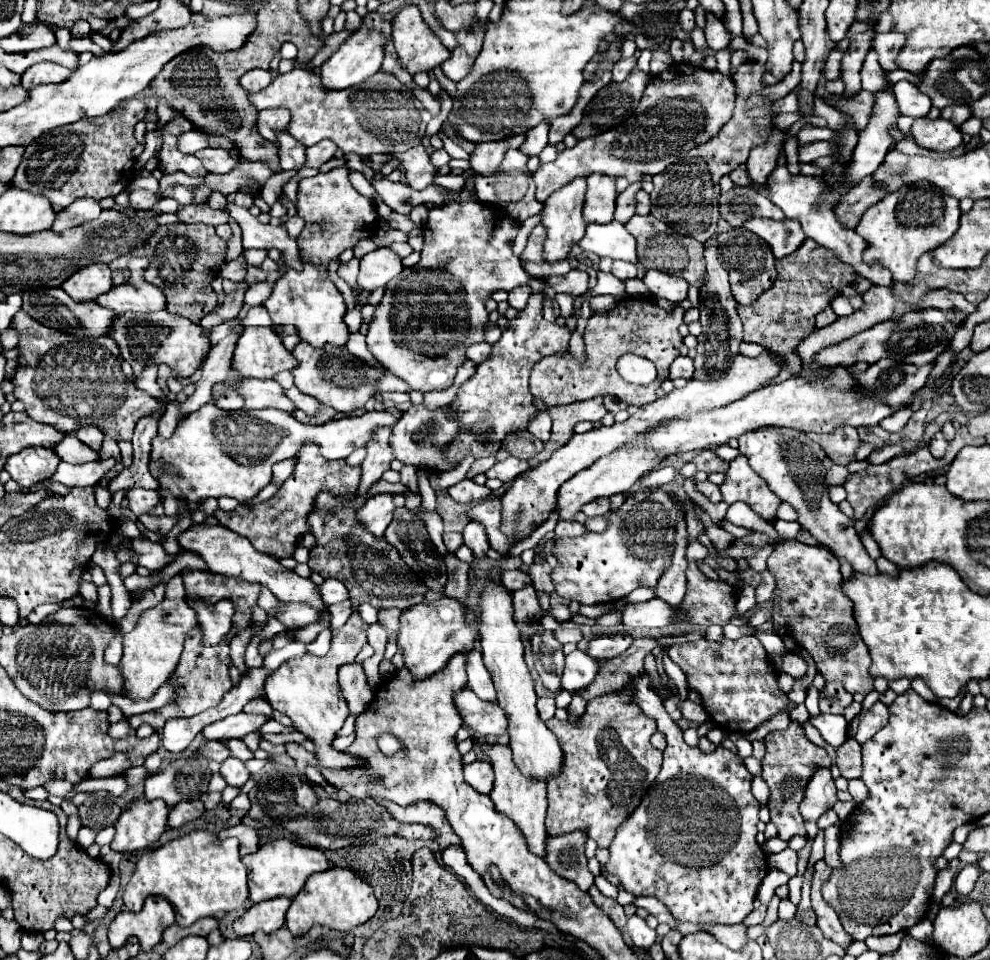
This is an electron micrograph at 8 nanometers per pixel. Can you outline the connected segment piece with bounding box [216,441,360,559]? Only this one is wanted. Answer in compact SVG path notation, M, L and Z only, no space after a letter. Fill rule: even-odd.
M306 442L298 453L298 461L294 465L294 473L280 485L278 493L270 497L264 503L258 503L254 507L238 505L234 511L216 511L216 519L222 527L228 527L244 537L250 539L250 543L262 551L270 553L276 559L292 557L292 551L298 543L298 539L308 533L306 517L312 511L312 503L316 499L318 491L330 491L336 495L350 497L356 493L356 485L360 481L360 467L348 467L345 459L327 460L319 453L319 448L312 442Z

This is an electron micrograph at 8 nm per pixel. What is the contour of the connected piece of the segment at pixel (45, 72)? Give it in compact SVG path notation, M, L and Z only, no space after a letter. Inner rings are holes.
M38 63L38 85L46 85L46 83L62 83L66 81L66 77L70 77L70 69L58 65L58 63Z

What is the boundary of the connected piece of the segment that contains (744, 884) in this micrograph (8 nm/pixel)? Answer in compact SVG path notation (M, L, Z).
M646 673L630 677L632 701L652 717L658 725L658 731L666 735L668 747L664 749L662 771L656 781L646 791L638 809L618 827L618 833L612 841L610 859L606 869L620 879L620 885L632 895L640 897L658 897L674 919L690 921L696 925L736 925L746 919L752 911L756 891L768 873L766 855L756 843L756 825L760 803L750 791L752 775L746 771L740 755L718 745L714 753L700 753L698 747L690 747L678 723L666 713L662 699L652 691L650 679Z

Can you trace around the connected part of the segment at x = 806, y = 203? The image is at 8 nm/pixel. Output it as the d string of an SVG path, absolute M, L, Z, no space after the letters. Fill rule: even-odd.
M778 163L776 169L774 169L774 171L768 175L768 179L766 179L766 189L768 189L768 199L770 199L774 205L778 205L788 219L798 221L798 223L802 225L806 237L810 237L810 239L814 239L818 245L824 245L824 247L832 249L834 253L838 253L838 257L840 257L842 261L846 261L848 265L854 265L854 269L858 271L858 275L866 277L866 279L872 281L874 285L888 285L888 287L892 285L892 275L890 275L890 271L886 271L882 265L866 265L866 263L862 261L862 251L866 249L866 241L864 241L856 231L844 229L844 227L838 223L838 219L836 219L834 213L832 213L834 205L838 203L838 197L826 191L822 179L804 177L804 175L790 175L788 169L786 169L786 165ZM824 191L826 191L826 193L824 193ZM822 193L824 193L826 201L816 209L816 201L822 197Z

